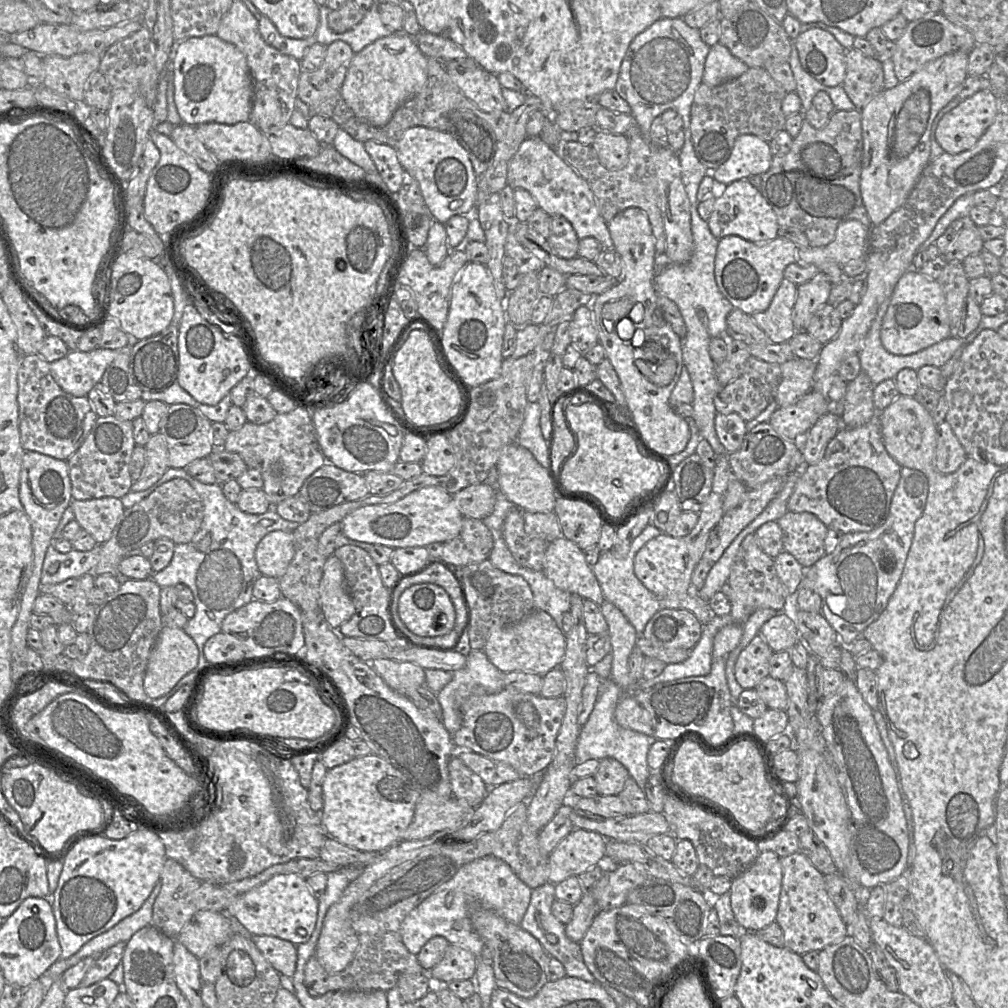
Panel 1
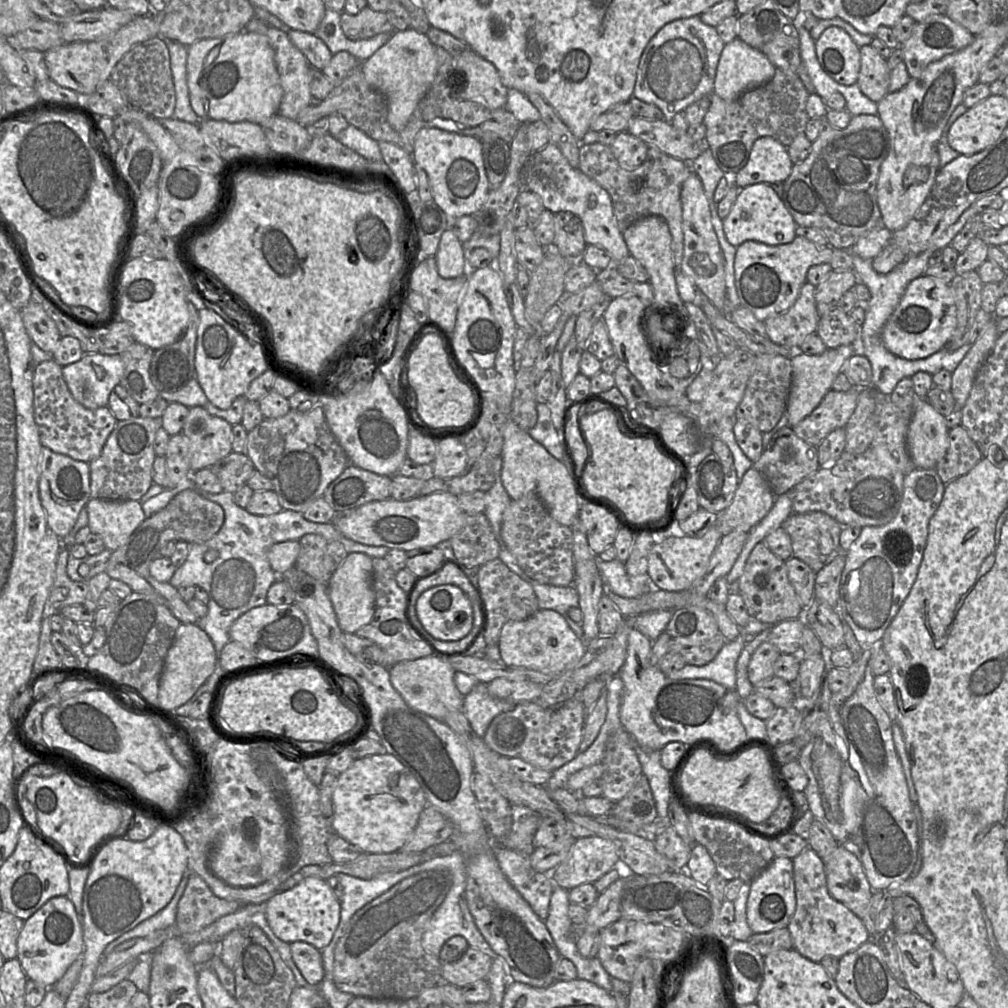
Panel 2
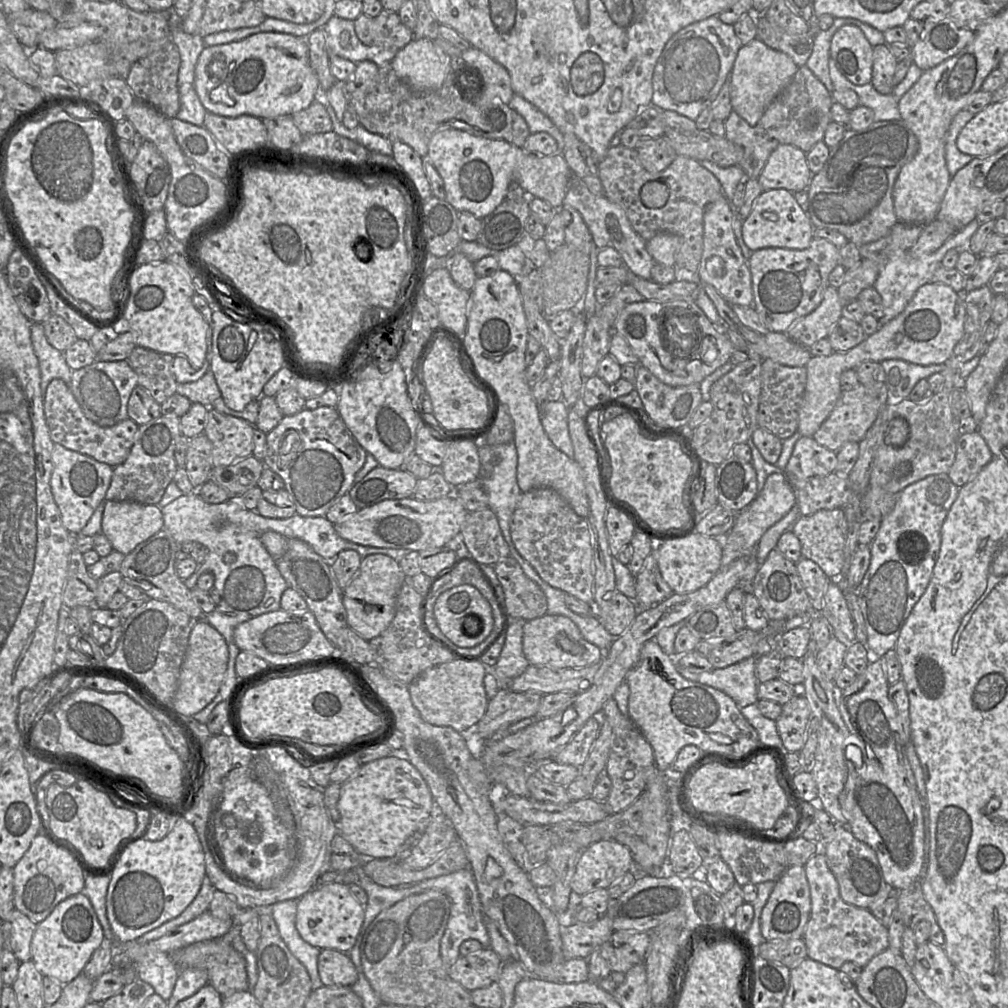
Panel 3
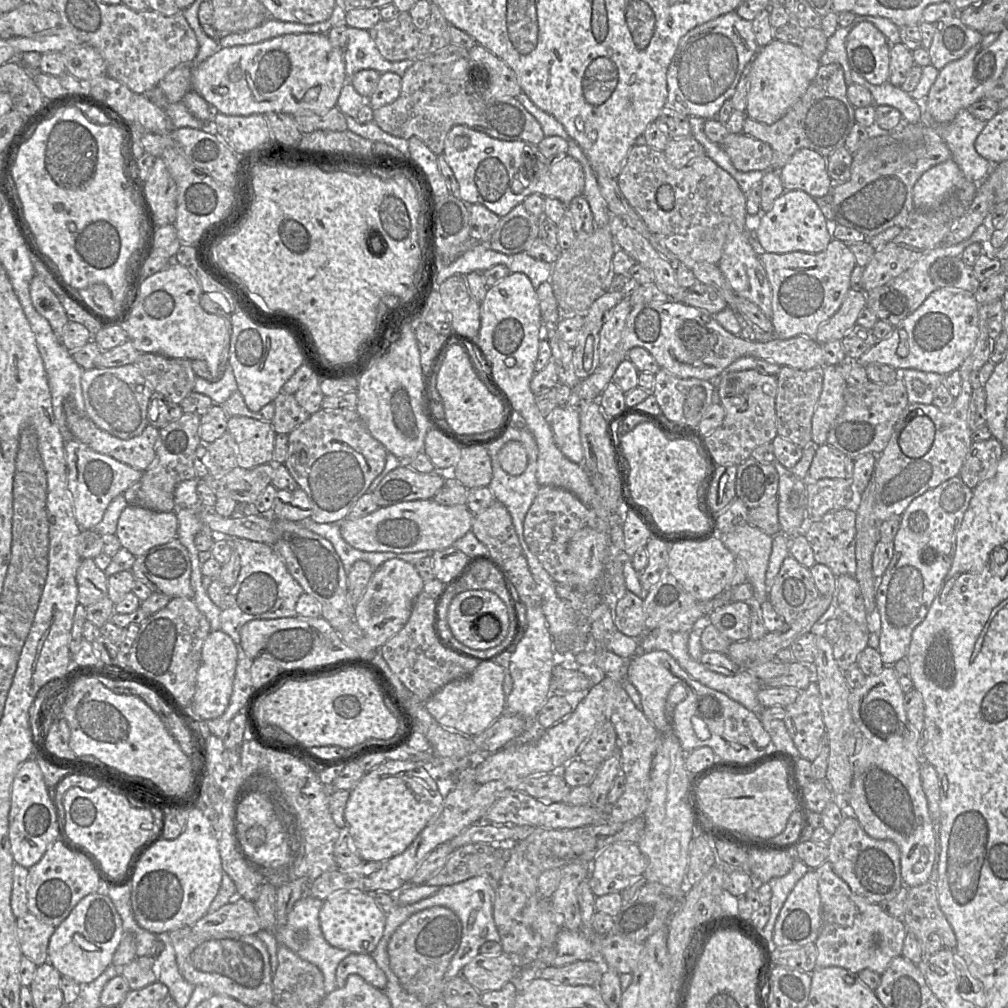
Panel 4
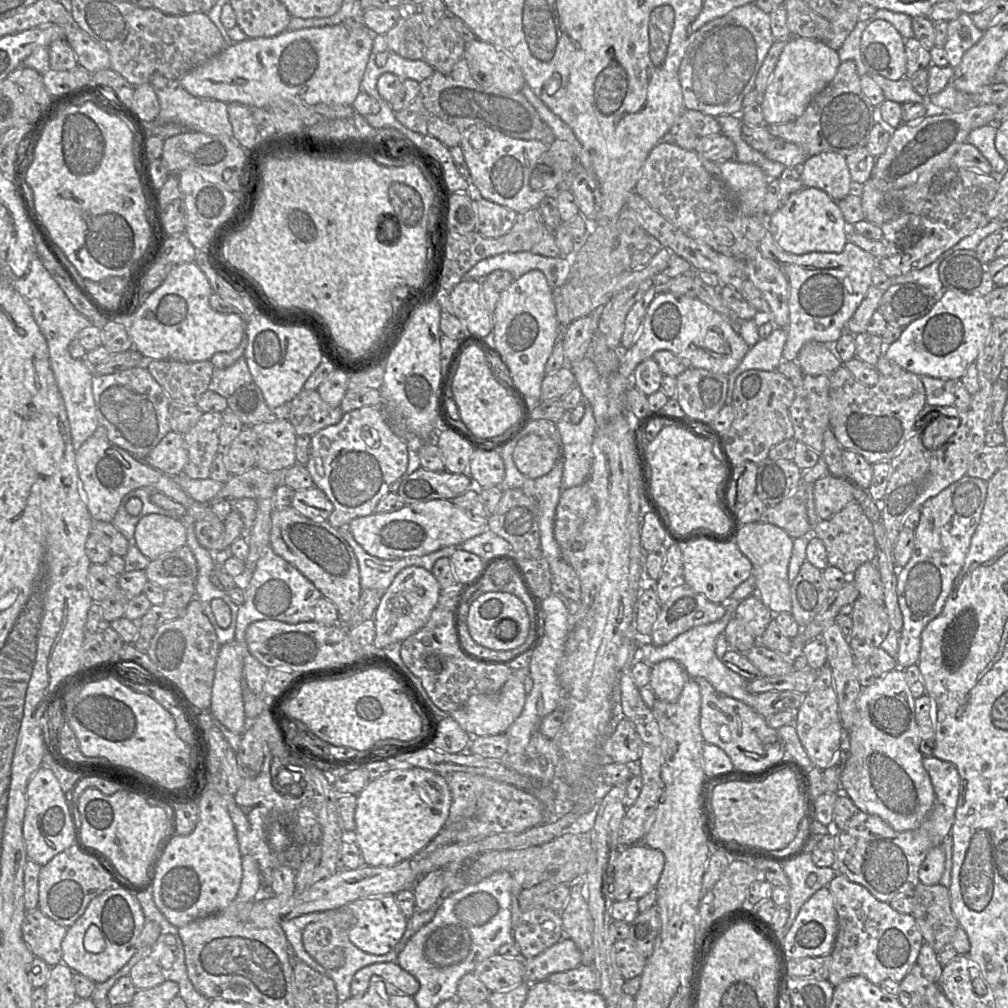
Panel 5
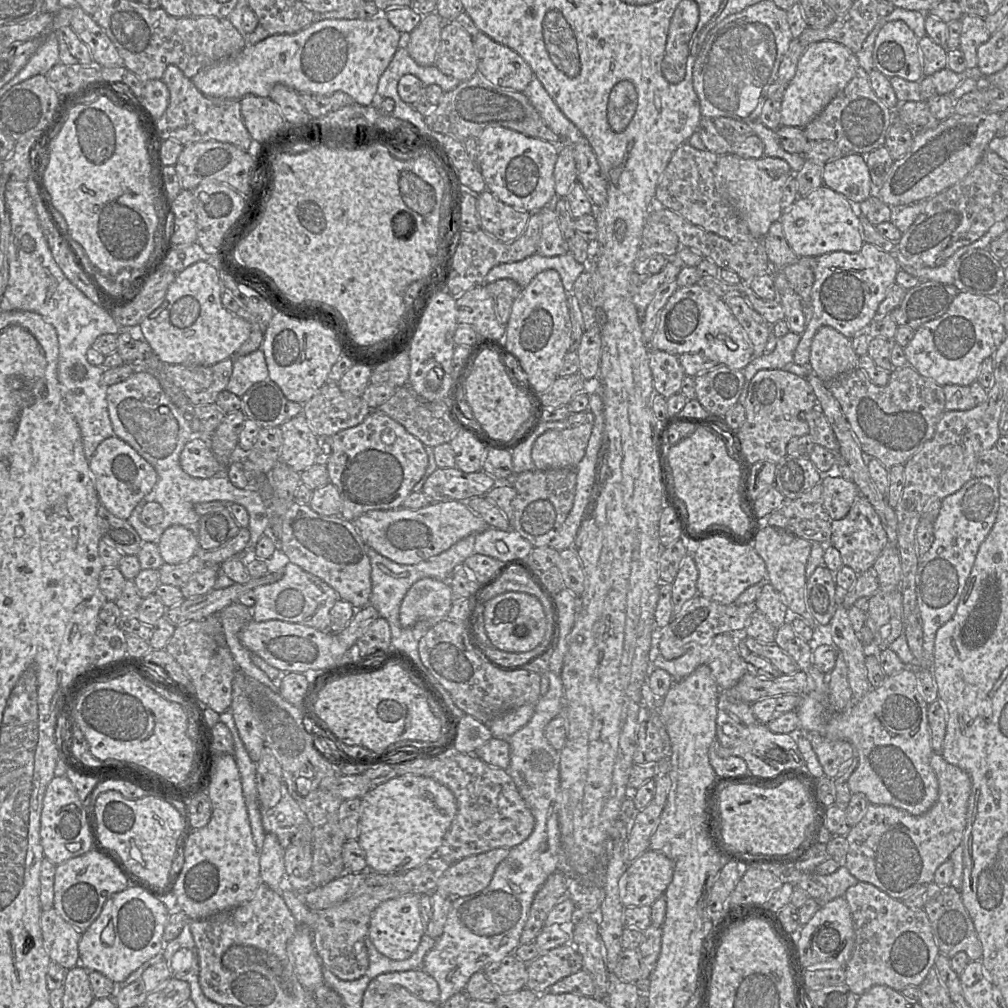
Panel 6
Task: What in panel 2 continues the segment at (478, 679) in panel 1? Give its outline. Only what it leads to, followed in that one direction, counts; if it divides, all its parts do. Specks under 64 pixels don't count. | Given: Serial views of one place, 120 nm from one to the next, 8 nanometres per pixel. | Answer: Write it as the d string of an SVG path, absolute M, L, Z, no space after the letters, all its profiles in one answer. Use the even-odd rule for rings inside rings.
M479 682L464 695L461 711L469 721L472 730L482 737L489 722L495 716L512 708L513 704L492 697L488 692L487 684Z

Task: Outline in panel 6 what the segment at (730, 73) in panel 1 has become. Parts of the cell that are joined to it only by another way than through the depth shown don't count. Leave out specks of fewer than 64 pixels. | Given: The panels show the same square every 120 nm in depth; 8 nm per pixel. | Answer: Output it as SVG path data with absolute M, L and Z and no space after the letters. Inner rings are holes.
M825 40L810 45L781 100L782 126L804 128L846 87L858 67L856 55L840 43Z

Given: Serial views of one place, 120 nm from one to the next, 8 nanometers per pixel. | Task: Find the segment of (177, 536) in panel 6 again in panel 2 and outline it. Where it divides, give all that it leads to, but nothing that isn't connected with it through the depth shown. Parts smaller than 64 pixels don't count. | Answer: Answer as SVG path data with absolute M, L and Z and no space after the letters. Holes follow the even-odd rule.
M91 499L85 506L91 533L97 534L106 549L117 550L147 518L142 502Z

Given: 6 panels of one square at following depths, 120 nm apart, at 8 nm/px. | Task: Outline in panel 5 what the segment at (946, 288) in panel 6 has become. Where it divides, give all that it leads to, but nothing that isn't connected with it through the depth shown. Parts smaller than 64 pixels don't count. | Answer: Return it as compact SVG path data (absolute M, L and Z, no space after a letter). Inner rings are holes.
M916 283L894 284L883 292L878 311L888 323L906 327L928 314L943 292Z

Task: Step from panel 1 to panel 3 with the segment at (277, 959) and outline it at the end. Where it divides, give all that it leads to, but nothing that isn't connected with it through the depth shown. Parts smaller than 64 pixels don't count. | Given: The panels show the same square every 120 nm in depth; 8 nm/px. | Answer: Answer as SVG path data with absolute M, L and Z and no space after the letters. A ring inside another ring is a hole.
M321 949L318 956L318 974L326 987L351 986L359 978L360 971L348 953Z

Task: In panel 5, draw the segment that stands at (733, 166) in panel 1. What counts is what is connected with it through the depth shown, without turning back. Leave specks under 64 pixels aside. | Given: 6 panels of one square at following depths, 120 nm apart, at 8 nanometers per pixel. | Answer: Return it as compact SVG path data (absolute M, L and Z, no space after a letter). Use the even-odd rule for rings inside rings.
M834 152L811 155L800 168L805 187L818 188L836 201L851 193L853 181L843 155Z

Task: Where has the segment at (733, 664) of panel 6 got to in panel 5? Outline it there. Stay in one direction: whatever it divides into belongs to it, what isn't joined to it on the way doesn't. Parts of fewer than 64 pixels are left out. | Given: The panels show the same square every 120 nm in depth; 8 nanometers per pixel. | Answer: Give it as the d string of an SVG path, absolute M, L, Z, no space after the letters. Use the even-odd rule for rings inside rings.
M732 608L722 619L711 624L694 627L663 646L655 646L649 640L642 639L636 646L637 660L653 665L666 659L673 659L680 663L692 678L703 678L722 694L753 707L755 694L748 690L748 680L728 668L716 654L717 639L723 636L723 632L731 618L733 618Z

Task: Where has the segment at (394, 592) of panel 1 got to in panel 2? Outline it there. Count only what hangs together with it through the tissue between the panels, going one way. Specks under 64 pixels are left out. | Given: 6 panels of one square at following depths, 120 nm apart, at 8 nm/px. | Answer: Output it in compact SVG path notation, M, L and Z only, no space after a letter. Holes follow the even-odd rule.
M445 561L443 565L440 566L440 569L438 569L438 571L418 581L412 591L408 594L409 602L407 607L407 617L415 630L417 630L417 632L428 643L430 642L435 647L439 649L444 649L446 652L453 655L465 655L465 652L467 651L467 649L470 648L473 641L461 648L448 647L445 645L446 641L437 640L429 635L423 628L421 622L416 615L415 605L418 597L427 589L445 584L452 584L457 586L469 598L474 611L474 625L479 626L480 624L477 636L483 634L487 623L480 622L480 609L478 601L479 592L477 588L473 586L465 573L461 570L459 563L457 563L456 561Z

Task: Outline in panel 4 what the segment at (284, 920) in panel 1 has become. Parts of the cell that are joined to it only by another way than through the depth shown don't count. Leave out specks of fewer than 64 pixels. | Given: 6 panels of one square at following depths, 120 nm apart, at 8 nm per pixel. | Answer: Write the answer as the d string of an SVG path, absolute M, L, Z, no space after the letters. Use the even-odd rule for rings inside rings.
M340 891L331 894L322 902L319 913L320 928L325 940L331 946L351 953L367 955L376 949L384 934L387 911L376 903L372 894L362 891Z

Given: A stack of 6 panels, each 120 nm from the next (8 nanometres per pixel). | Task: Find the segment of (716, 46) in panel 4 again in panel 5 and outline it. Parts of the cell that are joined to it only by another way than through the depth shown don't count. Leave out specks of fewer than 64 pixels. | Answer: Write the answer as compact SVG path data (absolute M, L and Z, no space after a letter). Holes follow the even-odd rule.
M749 3L708 22L693 34L678 71L685 108L716 117L722 128L721 134L735 144L735 155L732 160L759 166L770 179L778 178L786 167L767 159L764 153L755 150L742 139L743 122L740 116L744 110L743 100L755 89L757 74L774 42L769 14L759 9L755 3Z

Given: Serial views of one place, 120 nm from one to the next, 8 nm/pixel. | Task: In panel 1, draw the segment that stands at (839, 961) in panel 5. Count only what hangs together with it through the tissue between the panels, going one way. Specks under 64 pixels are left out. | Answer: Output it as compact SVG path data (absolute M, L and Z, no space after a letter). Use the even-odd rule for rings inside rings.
M800 852L782 857L780 861L782 885L775 922L783 931L784 947L803 955L841 942L848 936L848 930L825 890L824 875Z

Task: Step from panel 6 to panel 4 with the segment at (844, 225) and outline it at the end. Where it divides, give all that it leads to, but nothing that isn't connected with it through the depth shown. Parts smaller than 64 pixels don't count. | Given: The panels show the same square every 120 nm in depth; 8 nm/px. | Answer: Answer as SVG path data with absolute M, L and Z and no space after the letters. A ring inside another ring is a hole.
M791 190L776 198L771 209L761 215L759 226L753 234L765 252L820 253L833 239L827 225L828 220L814 197L802 190Z

